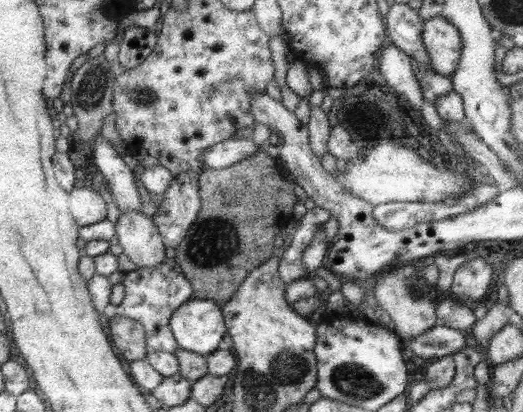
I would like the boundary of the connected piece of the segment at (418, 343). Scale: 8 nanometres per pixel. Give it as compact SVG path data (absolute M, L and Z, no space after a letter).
M438 323L425 332L405 341L406 353L419 358L440 358L464 349L465 339L460 330L452 329Z

